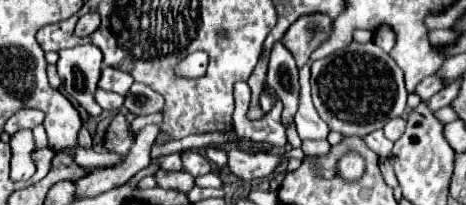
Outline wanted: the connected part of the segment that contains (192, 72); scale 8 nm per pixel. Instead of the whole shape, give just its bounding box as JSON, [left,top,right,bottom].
[177,52,209,78]

